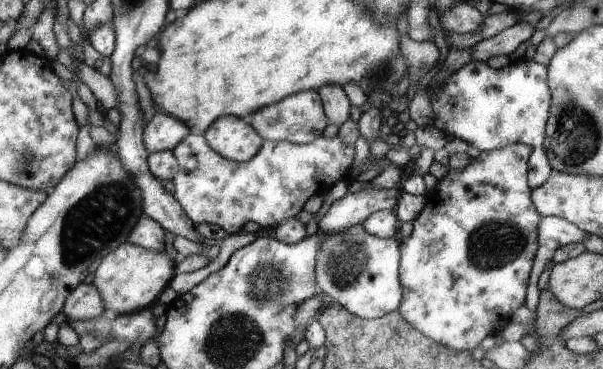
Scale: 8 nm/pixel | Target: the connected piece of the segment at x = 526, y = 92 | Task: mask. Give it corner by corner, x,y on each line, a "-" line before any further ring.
534,59
510,61
500,69
494,69
486,62
468,62
439,85
431,93
428,91
429,104
437,115
432,126
463,139
481,152
499,150
512,144
530,146
528,185
533,190
547,182
554,173
543,144
544,125
551,106
547,66
536,63

